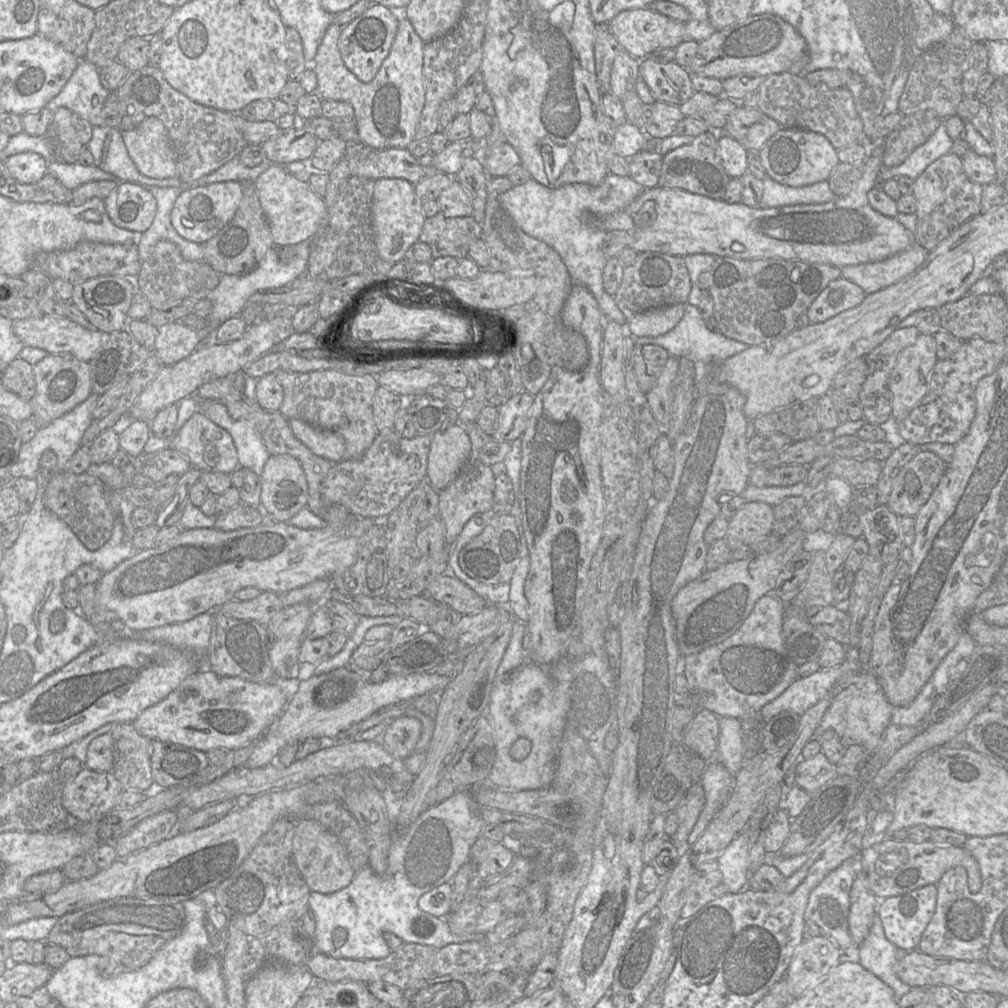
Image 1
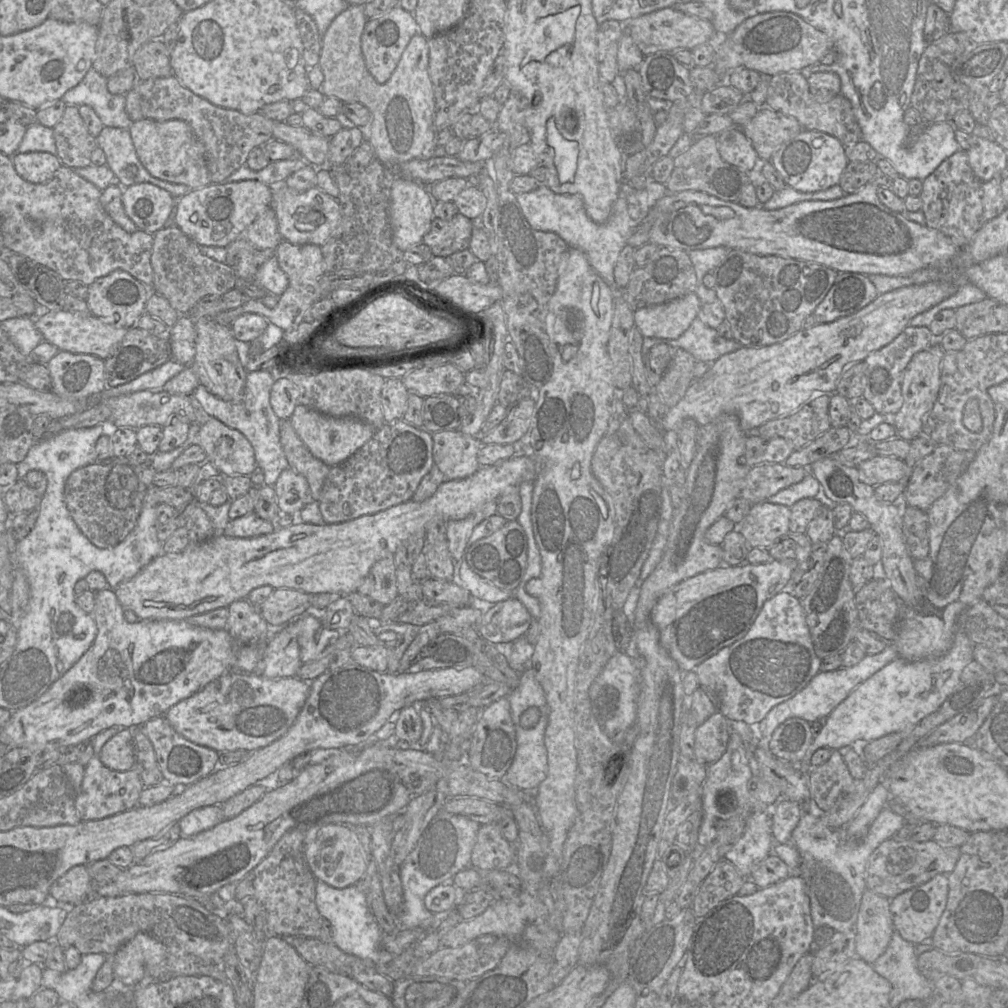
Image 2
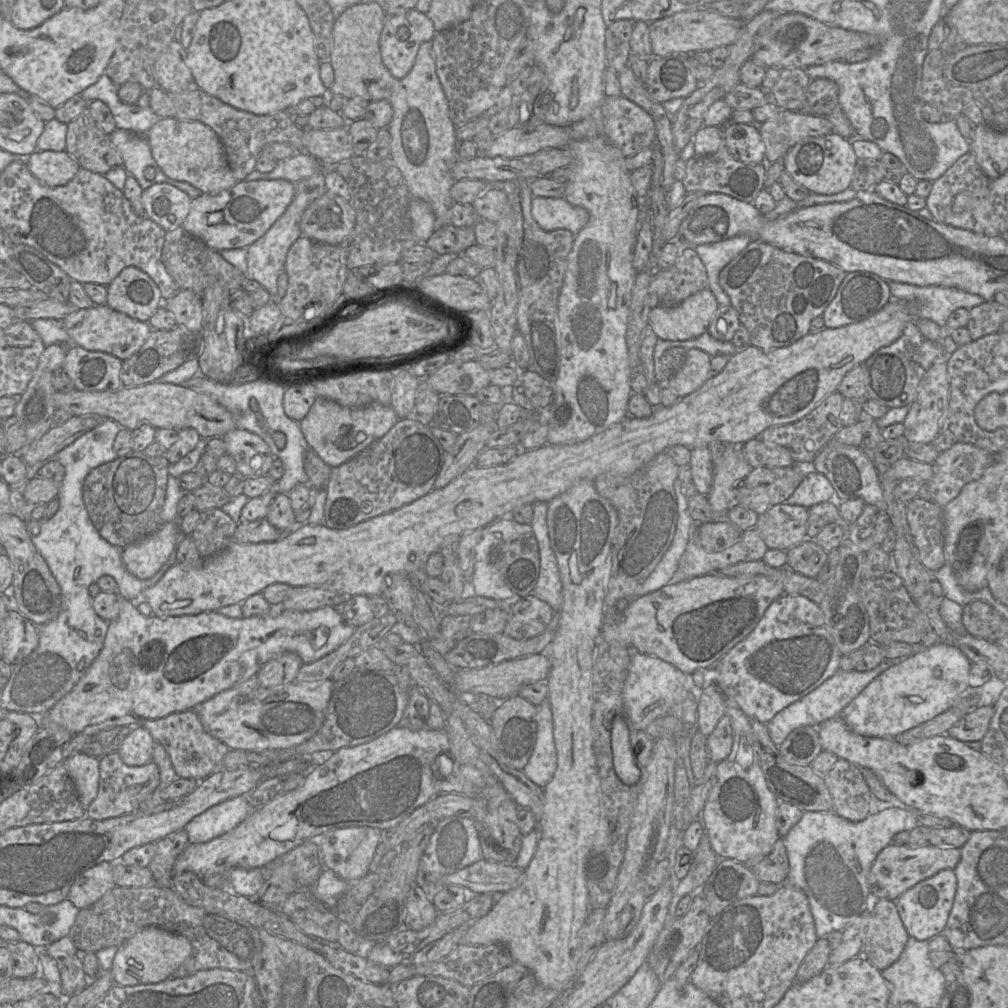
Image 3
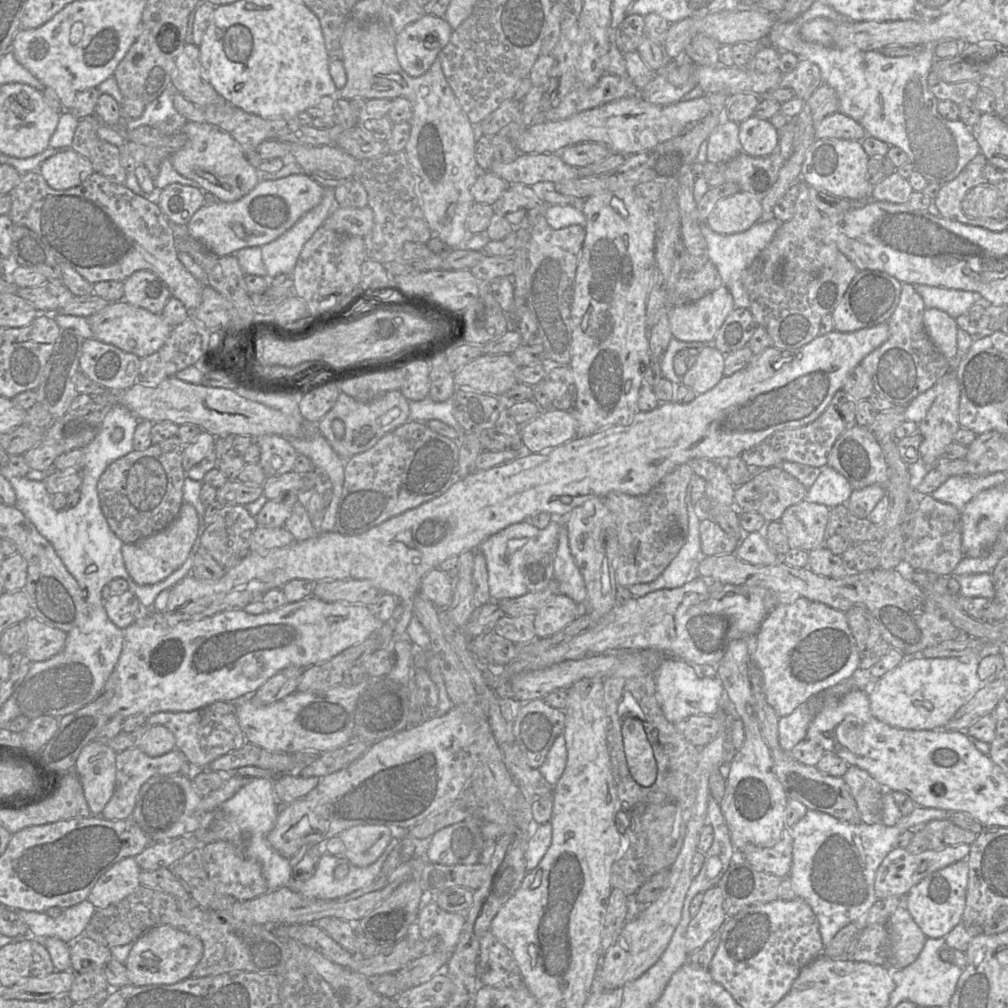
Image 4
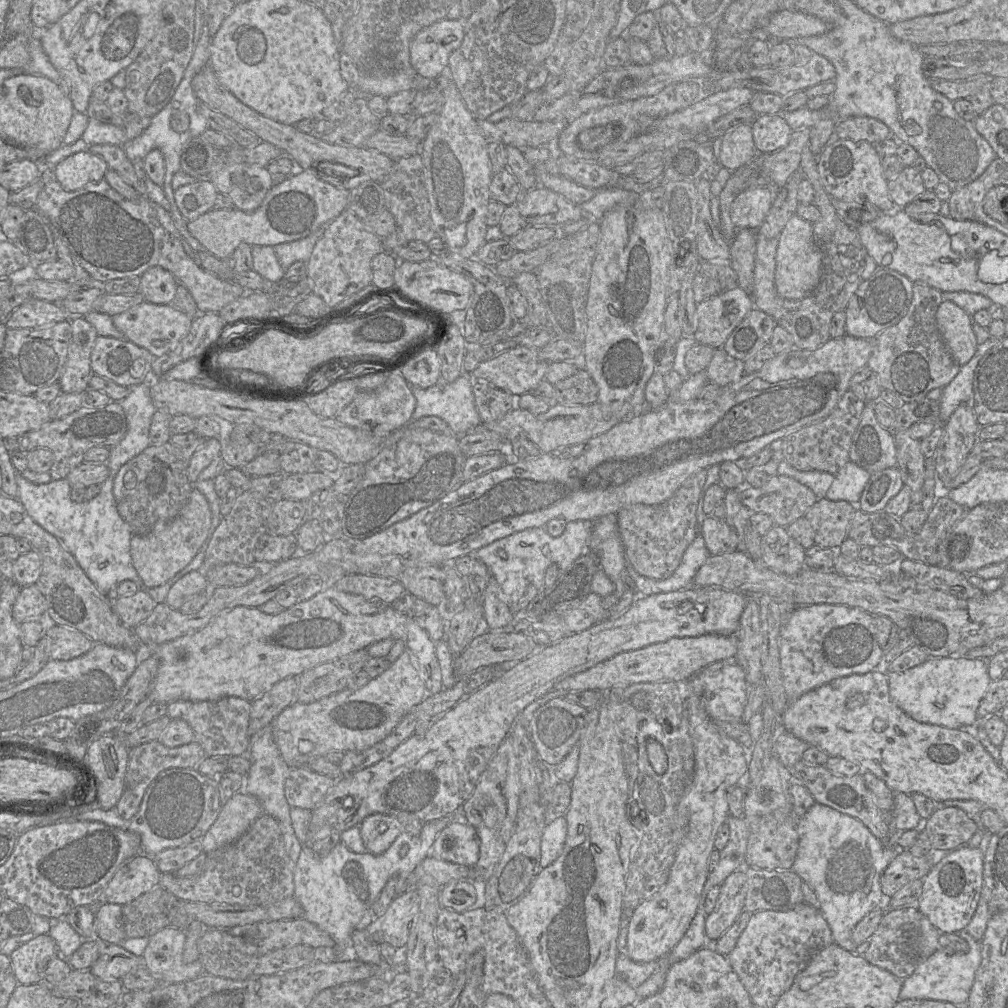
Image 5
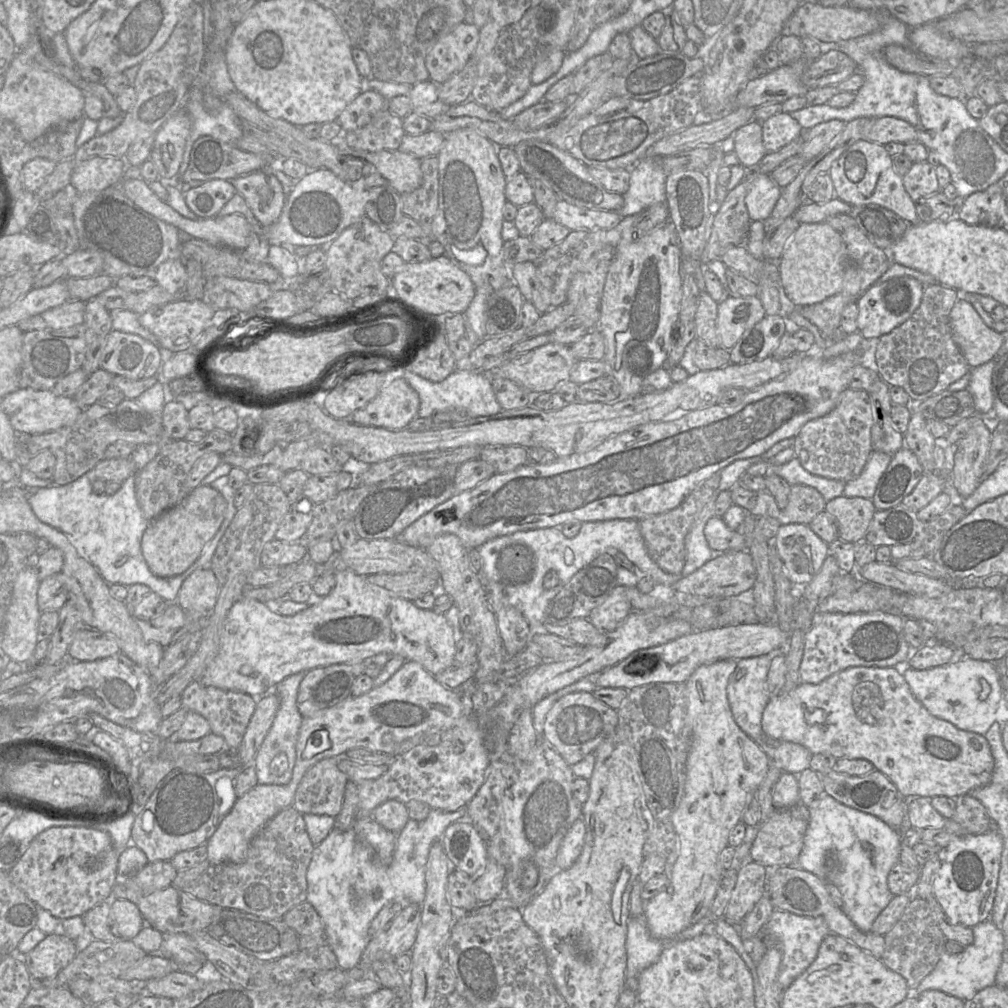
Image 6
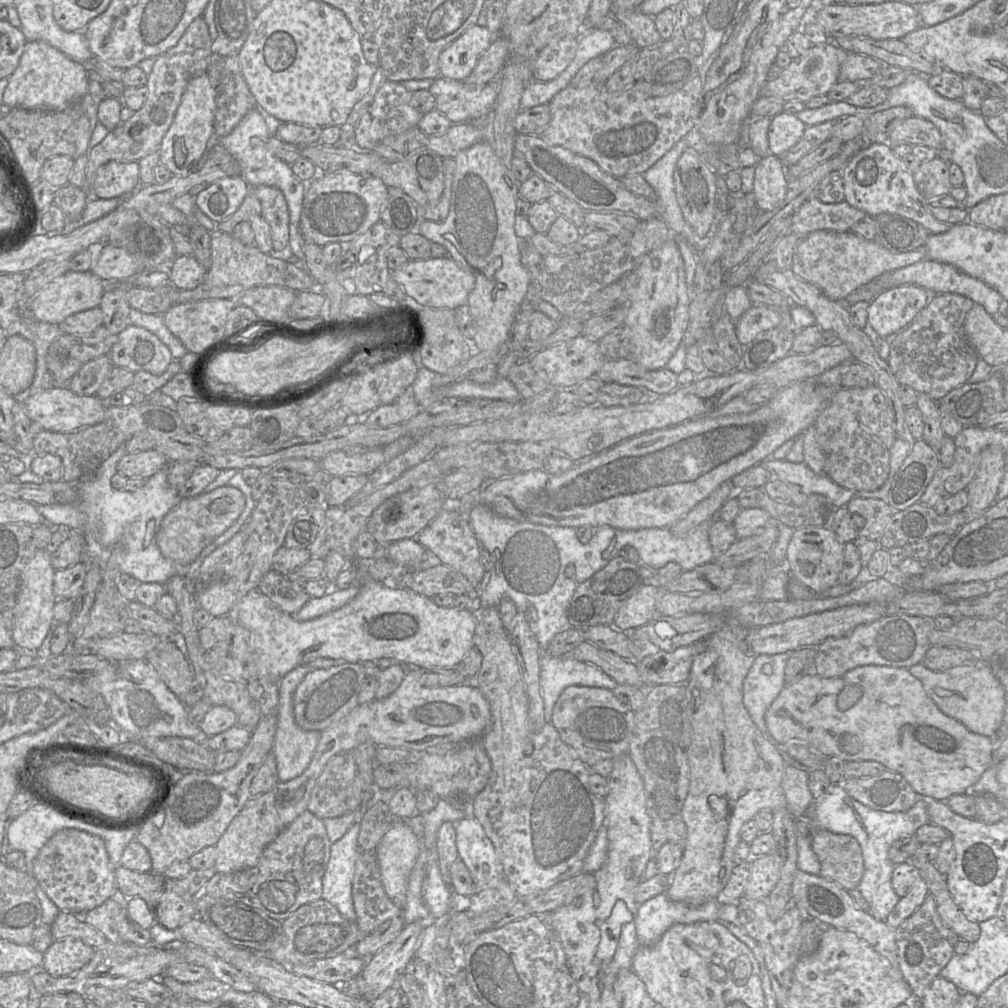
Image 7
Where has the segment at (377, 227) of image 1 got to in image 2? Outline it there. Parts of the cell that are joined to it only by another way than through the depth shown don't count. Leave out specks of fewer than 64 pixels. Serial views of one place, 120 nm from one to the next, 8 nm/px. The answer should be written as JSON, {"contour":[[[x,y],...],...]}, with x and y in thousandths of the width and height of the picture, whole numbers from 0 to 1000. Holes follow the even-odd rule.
{"contour":[[[392,171],[387,190],[386,219],[392,244],[403,249],[419,241],[431,218],[425,187]]]}

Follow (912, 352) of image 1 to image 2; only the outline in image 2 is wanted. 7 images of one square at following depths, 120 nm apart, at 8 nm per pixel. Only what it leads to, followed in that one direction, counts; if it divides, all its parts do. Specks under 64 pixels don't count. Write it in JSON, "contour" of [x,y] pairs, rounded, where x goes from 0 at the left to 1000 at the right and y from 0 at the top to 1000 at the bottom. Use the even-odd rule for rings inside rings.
{"contour":[[[931,341],[909,350],[900,362],[895,376],[896,400],[887,412],[887,424],[893,436],[904,438],[914,432],[917,414],[926,405],[931,394],[934,374],[934,358],[938,349]]]}

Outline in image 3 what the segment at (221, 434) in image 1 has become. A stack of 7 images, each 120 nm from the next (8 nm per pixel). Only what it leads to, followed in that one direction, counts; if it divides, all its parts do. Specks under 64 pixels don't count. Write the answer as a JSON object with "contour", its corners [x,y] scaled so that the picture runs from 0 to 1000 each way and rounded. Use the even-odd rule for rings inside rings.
{"contour":[[[232,425],[220,433],[224,449],[233,457],[234,469],[241,473],[262,472],[274,453],[256,432]]]}

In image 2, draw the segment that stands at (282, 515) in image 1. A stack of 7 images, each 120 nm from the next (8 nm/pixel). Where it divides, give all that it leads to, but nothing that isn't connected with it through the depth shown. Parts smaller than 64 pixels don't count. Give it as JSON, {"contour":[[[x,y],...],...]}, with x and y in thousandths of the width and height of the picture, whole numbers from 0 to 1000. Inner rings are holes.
{"contour":[[[289,464],[279,468],[271,482],[278,506],[283,510],[298,507],[310,498],[305,475]]]}

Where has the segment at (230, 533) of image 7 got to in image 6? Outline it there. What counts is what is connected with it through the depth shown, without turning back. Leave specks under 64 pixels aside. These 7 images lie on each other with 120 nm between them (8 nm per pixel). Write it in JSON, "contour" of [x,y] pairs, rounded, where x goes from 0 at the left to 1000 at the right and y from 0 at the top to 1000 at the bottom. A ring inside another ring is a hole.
{"contour":[[[92,467],[65,481],[52,480],[45,484],[30,485],[27,497],[33,509],[43,519],[61,527],[74,543],[77,550],[94,562],[101,573],[108,580],[121,579],[144,579],[151,587],[160,591],[167,598],[173,598],[181,578],[193,565],[205,563],[213,549],[216,539],[220,533],[212,532],[201,544],[195,556],[182,568],[171,572],[158,572],[150,567],[140,546],[140,536],[145,524],[150,517],[146,516],[136,497],[134,489],[134,472],[130,472],[121,478],[117,487],[110,491],[95,490],[92,488],[91,480],[95,476]]]}

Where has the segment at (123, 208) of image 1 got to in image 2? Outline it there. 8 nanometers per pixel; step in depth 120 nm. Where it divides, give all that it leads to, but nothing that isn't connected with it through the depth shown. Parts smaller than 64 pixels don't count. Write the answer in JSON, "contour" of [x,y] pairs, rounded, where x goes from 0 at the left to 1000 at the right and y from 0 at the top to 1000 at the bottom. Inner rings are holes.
{"contour":[[[141,182],[123,188],[121,202],[138,228],[152,233],[164,225],[174,207],[174,196],[157,185]]]}

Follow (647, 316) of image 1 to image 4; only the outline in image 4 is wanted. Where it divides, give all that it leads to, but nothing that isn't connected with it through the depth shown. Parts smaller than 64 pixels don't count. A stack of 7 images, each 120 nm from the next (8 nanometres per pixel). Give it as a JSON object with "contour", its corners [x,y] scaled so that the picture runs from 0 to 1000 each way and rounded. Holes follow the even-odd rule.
{"contour":[[[716,284],[690,300],[664,305],[667,333],[679,339],[707,339],[721,313],[728,308],[727,295]]]}

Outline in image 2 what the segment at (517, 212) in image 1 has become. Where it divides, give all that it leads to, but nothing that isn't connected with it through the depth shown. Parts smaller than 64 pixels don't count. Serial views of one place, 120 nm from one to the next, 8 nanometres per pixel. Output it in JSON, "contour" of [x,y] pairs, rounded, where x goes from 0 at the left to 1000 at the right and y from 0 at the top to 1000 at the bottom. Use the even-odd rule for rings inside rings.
{"contour":[[[643,180],[640,188],[631,188],[621,181],[615,184],[614,193],[604,216],[599,221],[591,221],[581,211],[578,197],[572,192],[552,192],[541,183],[532,188],[512,193],[517,209],[526,224],[538,230],[554,232],[566,246],[577,249],[586,265],[607,287],[609,297],[612,285],[609,278],[609,266],[615,249],[622,243],[622,238],[643,214],[653,198],[665,190],[660,183]]]}

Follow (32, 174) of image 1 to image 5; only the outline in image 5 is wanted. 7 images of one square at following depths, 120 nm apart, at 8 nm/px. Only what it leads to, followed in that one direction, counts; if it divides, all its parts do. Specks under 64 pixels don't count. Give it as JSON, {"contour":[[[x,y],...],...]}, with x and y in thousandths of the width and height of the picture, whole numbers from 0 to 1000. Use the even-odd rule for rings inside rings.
{"contour":[[[82,150],[58,161],[54,165],[53,172],[63,188],[73,189],[103,178],[107,169],[106,162],[100,156]]]}

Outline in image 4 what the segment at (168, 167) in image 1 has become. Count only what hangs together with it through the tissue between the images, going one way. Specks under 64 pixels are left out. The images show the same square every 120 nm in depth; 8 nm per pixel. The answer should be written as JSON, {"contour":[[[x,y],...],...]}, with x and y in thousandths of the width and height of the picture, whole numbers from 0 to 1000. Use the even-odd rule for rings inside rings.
{"contour":[[[186,121],[181,131],[187,134],[185,143],[168,156],[172,167],[181,175],[195,181],[203,189],[211,192],[217,199],[232,200],[245,193],[258,181],[256,168],[245,158],[239,144],[219,127],[201,122]]]}

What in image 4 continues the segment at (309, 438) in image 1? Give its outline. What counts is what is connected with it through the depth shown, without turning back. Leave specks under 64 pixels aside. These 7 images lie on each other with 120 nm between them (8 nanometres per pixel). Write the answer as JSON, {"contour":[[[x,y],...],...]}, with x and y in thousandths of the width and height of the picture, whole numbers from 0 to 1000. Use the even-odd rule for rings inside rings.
{"contour":[[[397,387],[385,388],[365,399],[337,389],[329,406],[314,420],[314,425],[329,445],[341,456],[370,443],[381,432],[405,419],[406,397]]]}

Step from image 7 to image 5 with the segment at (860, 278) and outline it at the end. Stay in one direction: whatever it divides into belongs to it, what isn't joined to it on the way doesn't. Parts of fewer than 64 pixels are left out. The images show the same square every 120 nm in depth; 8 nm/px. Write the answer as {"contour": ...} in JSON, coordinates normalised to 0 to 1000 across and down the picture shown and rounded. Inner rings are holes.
{"contour":[[[792,213],[780,221],[770,248],[769,285],[772,293],[782,298],[793,298],[811,285],[815,269],[815,250],[808,238],[807,222]]]}

